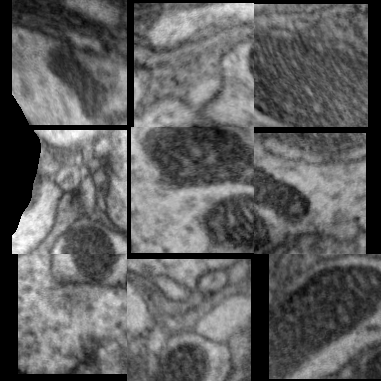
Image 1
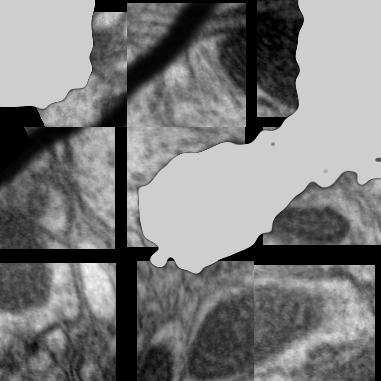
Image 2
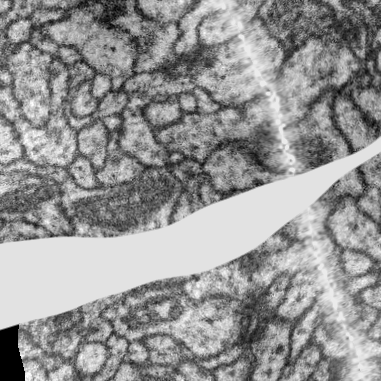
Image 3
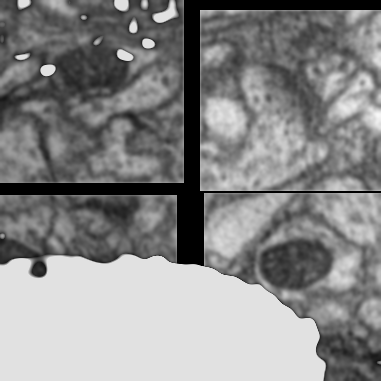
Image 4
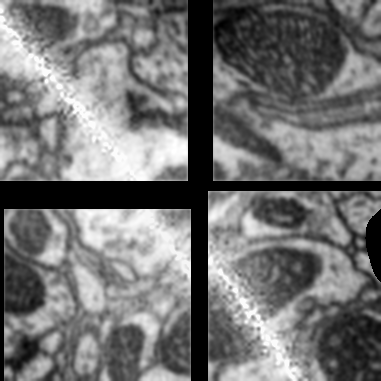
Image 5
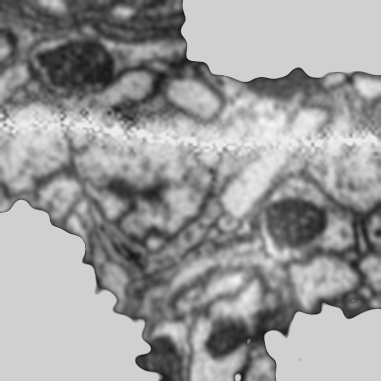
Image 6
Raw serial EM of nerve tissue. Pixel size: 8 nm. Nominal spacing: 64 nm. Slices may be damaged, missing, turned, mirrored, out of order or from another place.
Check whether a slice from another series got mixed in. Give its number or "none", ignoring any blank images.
3

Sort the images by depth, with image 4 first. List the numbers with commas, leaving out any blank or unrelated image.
4, 6, 2, 5, 1

